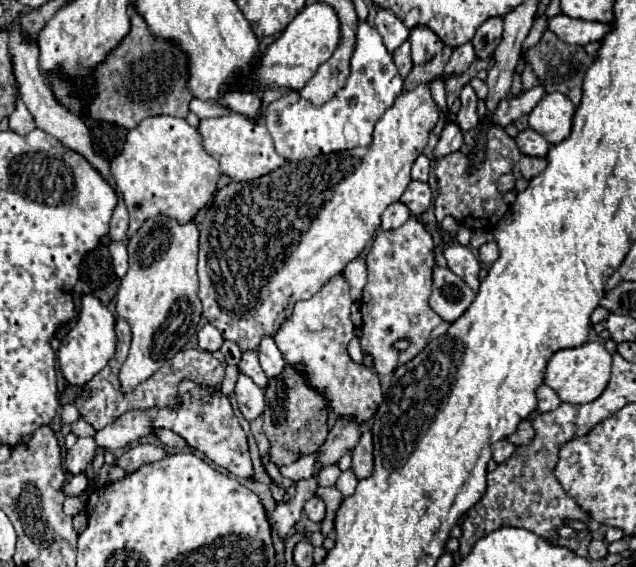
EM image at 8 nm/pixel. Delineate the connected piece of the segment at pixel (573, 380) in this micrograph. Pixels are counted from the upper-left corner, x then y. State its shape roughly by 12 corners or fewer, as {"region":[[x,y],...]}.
{"region":[[585,342],[551,356],[545,384],[563,402],[601,396],[611,354]]}

